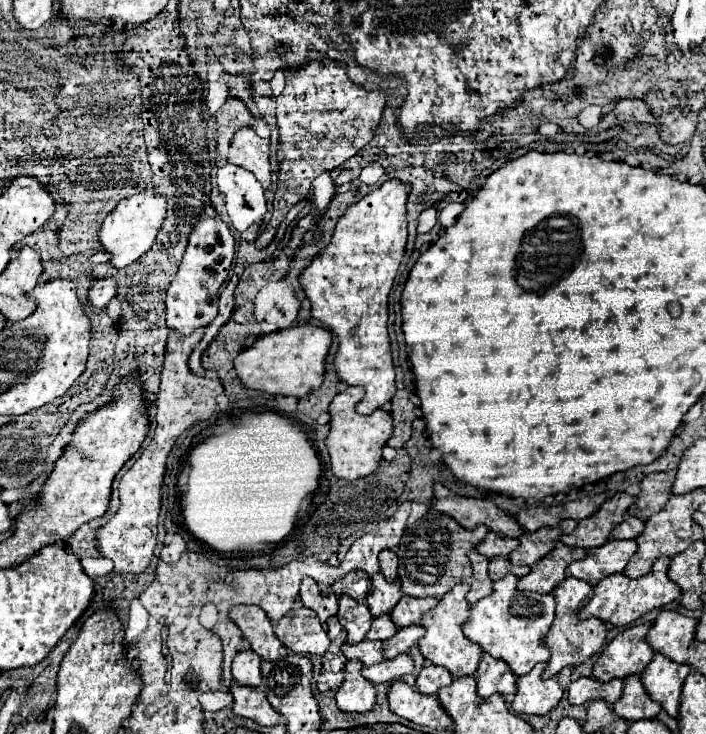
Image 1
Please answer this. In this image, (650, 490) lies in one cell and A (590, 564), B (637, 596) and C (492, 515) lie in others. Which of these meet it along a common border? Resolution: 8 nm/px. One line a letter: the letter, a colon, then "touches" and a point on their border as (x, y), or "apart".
A: apart
B: apart
C: apart

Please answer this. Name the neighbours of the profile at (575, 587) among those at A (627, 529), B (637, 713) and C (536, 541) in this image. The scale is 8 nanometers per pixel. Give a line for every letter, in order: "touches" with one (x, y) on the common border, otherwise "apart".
A: apart
B: apart
C: apart

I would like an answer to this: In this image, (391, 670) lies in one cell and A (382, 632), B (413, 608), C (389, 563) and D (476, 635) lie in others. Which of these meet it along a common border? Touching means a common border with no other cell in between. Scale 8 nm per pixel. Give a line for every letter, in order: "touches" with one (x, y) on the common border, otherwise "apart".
A: apart
B: apart
C: apart
D: apart

